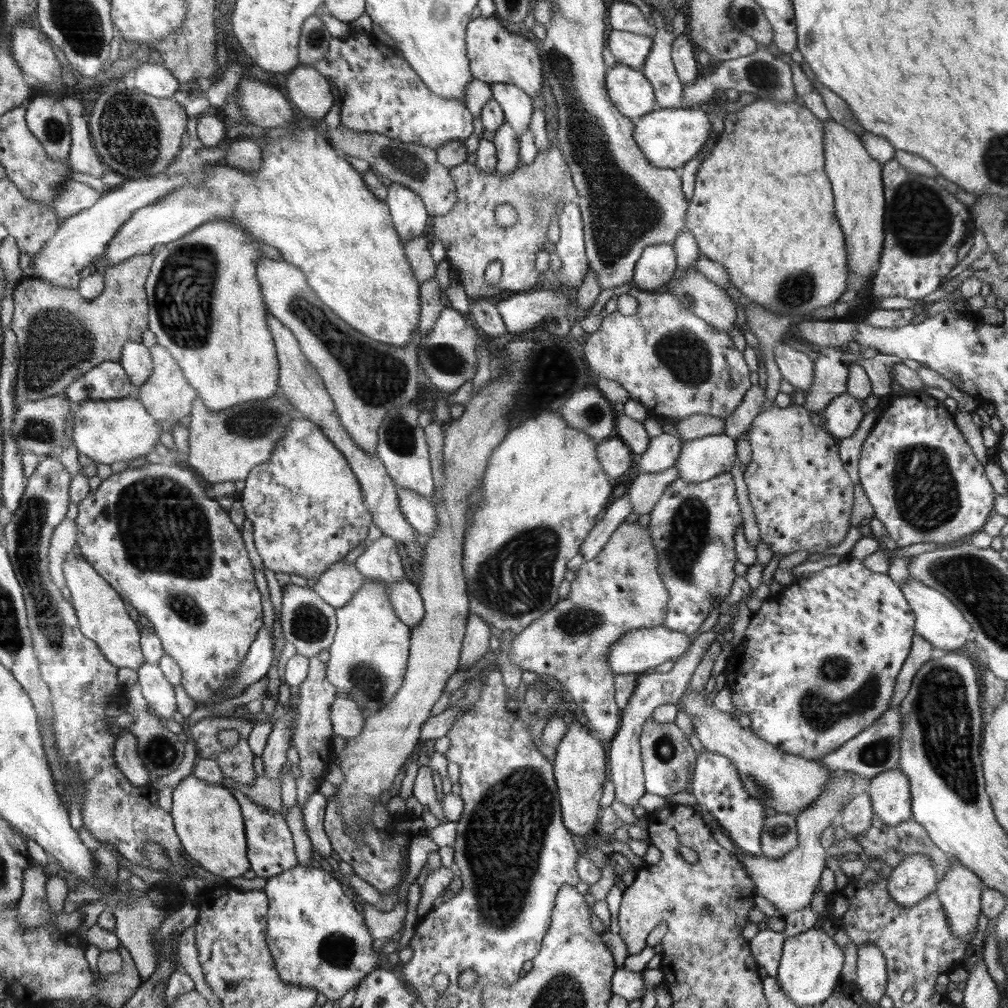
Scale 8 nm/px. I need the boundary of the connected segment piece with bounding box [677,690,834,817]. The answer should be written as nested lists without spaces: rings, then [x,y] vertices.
[[[702,690],[685,691],[681,701],[677,705],[688,714],[692,720],[693,728],[695,728],[696,736],[700,739],[705,751],[715,754],[720,754],[728,758],[732,764],[736,765],[738,778],[744,786],[744,790],[753,796],[755,799],[762,801],[762,806],[765,809],[773,808],[776,813],[788,814],[788,816],[797,817],[798,814],[804,812],[812,802],[814,802],[821,794],[824,794],[826,786],[830,784],[830,780],[834,778],[834,772],[826,769],[826,766],[818,761],[807,760],[806,758],[798,757],[779,750],[778,747],[771,746],[768,742],[763,741],[763,738],[757,737],[756,733],[746,727],[743,728],[738,720],[732,718],[730,711],[718,710],[714,705],[706,702],[707,694]]]

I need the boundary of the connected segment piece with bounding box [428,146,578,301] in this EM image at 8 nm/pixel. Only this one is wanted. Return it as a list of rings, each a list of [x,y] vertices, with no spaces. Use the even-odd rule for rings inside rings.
[[[552,146],[546,152],[543,153],[537,153],[536,158],[534,159],[533,163],[530,163],[529,165],[523,165],[520,167],[514,168],[513,171],[510,171],[510,174],[507,174],[504,177],[501,177],[498,173],[490,173],[486,174],[483,173],[475,164],[470,163],[462,163],[458,166],[453,166],[449,169],[450,176],[452,177],[452,180],[454,181],[454,184],[456,185],[456,192],[457,192],[457,199],[454,203],[454,206],[452,207],[452,210],[448,212],[448,214],[444,214],[442,216],[435,216],[430,219],[430,225],[428,230],[428,236],[431,240],[440,240],[442,242],[445,251],[446,251],[446,261],[450,264],[450,266],[454,267],[454,271],[456,271],[456,274],[458,274],[458,279],[460,279],[459,284],[464,286],[464,291],[466,292],[466,295],[469,297],[470,301],[480,300],[480,299],[487,299],[490,297],[495,297],[498,295],[502,295],[504,291],[508,290],[508,292],[521,292],[521,291],[531,291],[534,289],[534,286],[538,284],[538,278],[539,273],[538,270],[536,270],[536,253],[542,249],[543,244],[545,242],[550,242],[548,240],[548,225],[550,224],[550,220],[552,220],[552,216],[554,216],[555,212],[559,213],[561,210],[557,211],[558,204],[564,205],[567,202],[572,202],[578,199],[578,193],[573,181],[573,178],[571,177],[571,172],[569,169],[569,166],[566,164],[566,161],[564,160],[562,151],[559,149],[558,146]],[[501,204],[510,204],[510,206],[513,206],[516,209],[516,212],[518,213],[517,221],[514,224],[511,224],[510,226],[503,227],[501,224],[498,224],[498,221],[495,219],[495,210],[497,206],[500,206]],[[497,261],[502,264],[502,275],[500,278],[500,281],[497,285],[488,285],[484,279],[485,276],[485,270],[486,267],[494,262]]]

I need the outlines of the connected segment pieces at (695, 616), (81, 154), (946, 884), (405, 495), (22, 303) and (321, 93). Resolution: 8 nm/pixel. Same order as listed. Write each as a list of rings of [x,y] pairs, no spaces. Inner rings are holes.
[[[723,472],[710,480],[702,482],[686,482],[684,479],[676,479],[663,490],[662,496],[658,499],[657,504],[654,505],[654,508],[650,512],[650,516],[651,519],[648,528],[653,536],[651,539],[653,540],[652,544],[654,544],[654,547],[652,548],[654,548],[654,554],[657,556],[658,572],[660,573],[660,578],[662,578],[662,582],[664,583],[666,590],[669,592],[667,613],[663,625],[667,629],[675,630],[676,632],[684,633],[690,636],[691,634],[694,634],[700,626],[702,626],[704,620],[708,618],[708,614],[712,612],[713,598],[721,598],[722,602],[724,597],[730,594],[732,584],[735,580],[738,580],[738,576],[734,573],[734,563],[738,560],[738,558],[736,558],[734,534],[738,528],[743,528],[743,520],[740,513],[740,506],[738,505],[736,498],[736,487],[734,486],[734,481],[732,480],[732,474],[730,472]]]
[[[69,116],[71,121],[71,147],[68,166],[76,172],[91,174],[101,178],[107,164],[101,161],[92,146],[92,137],[88,130],[88,122],[81,116]]]
[[[951,858],[950,870],[938,882],[936,894],[954,936],[966,936],[977,927],[983,888],[977,874]]]
[[[397,486],[399,507],[404,518],[418,532],[421,540],[426,540],[433,536],[437,530],[437,514],[433,508],[432,500],[424,498],[421,494],[414,492],[410,488]]]
[[[136,255],[126,261],[108,267],[103,277],[102,294],[88,302],[76,289],[60,288],[44,280],[24,277],[13,292],[14,313],[10,327],[17,337],[19,365],[15,382],[14,400],[24,403],[52,396],[62,396],[65,388],[87,370],[108,360],[120,362],[121,350],[126,342],[142,343],[142,335],[148,328],[148,300],[145,283],[152,267],[153,256]]]
[[[298,66],[286,79],[286,92],[292,106],[306,118],[323,118],[332,108],[333,95],[327,78],[313,67]]]

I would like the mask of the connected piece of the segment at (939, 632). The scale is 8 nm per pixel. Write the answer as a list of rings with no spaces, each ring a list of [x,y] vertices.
[[[917,578],[909,579],[900,586],[910,608],[915,614],[915,632],[925,638],[934,648],[942,650],[956,650],[962,648],[967,641],[968,634],[972,632],[971,624],[962,616],[953,601],[946,598],[939,590],[934,590],[922,584]]]

